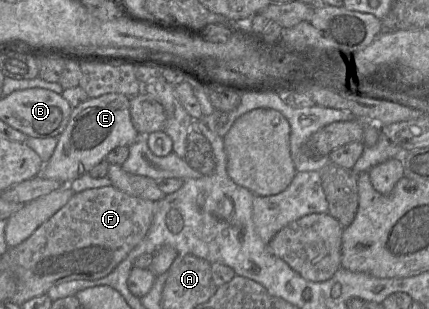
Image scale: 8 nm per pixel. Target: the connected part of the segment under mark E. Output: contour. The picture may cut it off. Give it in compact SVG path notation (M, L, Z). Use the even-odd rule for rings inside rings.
M107 93L89 98L72 108L64 131L58 136L58 143L40 175L68 184L88 173L96 164L104 160L116 147L130 146L139 133L132 124L129 111L129 97L119 93Z

